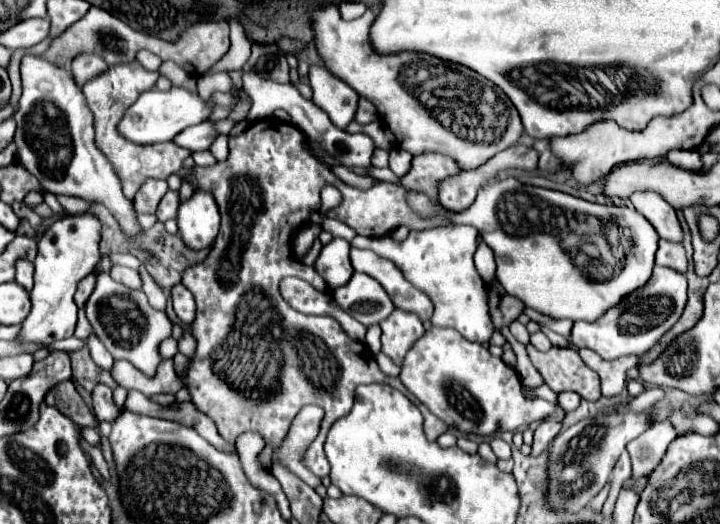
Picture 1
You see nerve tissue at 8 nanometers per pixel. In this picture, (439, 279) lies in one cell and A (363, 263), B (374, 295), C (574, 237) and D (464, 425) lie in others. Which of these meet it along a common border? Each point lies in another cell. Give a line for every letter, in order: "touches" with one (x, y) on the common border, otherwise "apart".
A: touches (402, 273)
B: apart
C: touches (468, 225)
D: touches (459, 332)

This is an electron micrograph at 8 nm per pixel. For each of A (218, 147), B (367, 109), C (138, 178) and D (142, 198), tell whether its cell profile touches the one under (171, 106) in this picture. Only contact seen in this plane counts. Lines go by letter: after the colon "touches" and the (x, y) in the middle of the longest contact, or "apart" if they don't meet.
A: apart
B: apart
C: touches (127, 137)
D: apart

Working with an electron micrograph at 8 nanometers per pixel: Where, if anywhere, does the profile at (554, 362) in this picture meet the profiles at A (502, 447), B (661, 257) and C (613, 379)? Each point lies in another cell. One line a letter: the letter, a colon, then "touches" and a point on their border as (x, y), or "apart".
A: apart
B: apart
C: touches (593, 370)

